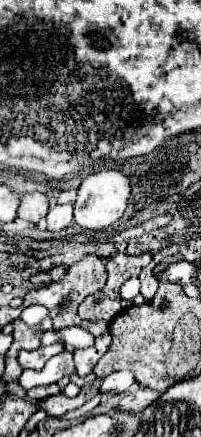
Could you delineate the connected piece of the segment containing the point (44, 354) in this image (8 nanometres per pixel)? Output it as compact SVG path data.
M55 343L55 345L49 345L49 347L39 347L35 351L21 351L19 353L19 363L23 369L35 369L35 371L41 371L45 367L45 363L53 357L53 355L59 355L65 347L61 343Z

